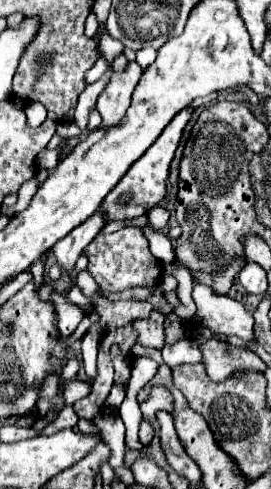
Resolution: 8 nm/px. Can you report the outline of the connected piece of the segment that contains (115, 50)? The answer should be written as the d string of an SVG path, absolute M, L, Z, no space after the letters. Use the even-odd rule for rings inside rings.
M105 34L103 38L101 38L101 44L99 44L99 50L103 52L103 56L107 58L107 62L111 64L111 60L117 56L117 54L121 54L123 52L123 44L119 42L119 40L115 40L115 38L111 38L109 34Z

